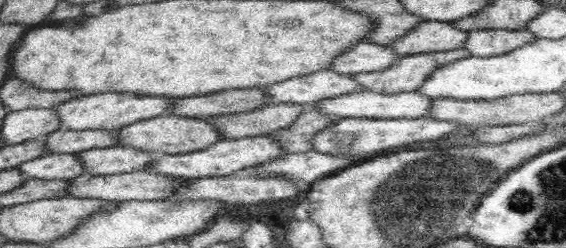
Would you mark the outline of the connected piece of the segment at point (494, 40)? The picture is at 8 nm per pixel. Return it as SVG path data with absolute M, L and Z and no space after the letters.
M507 29L470 30L467 33L469 33L469 42L465 47L470 54L478 57L509 54L511 51L523 48L538 40L538 37L527 29L518 31L508 31Z

